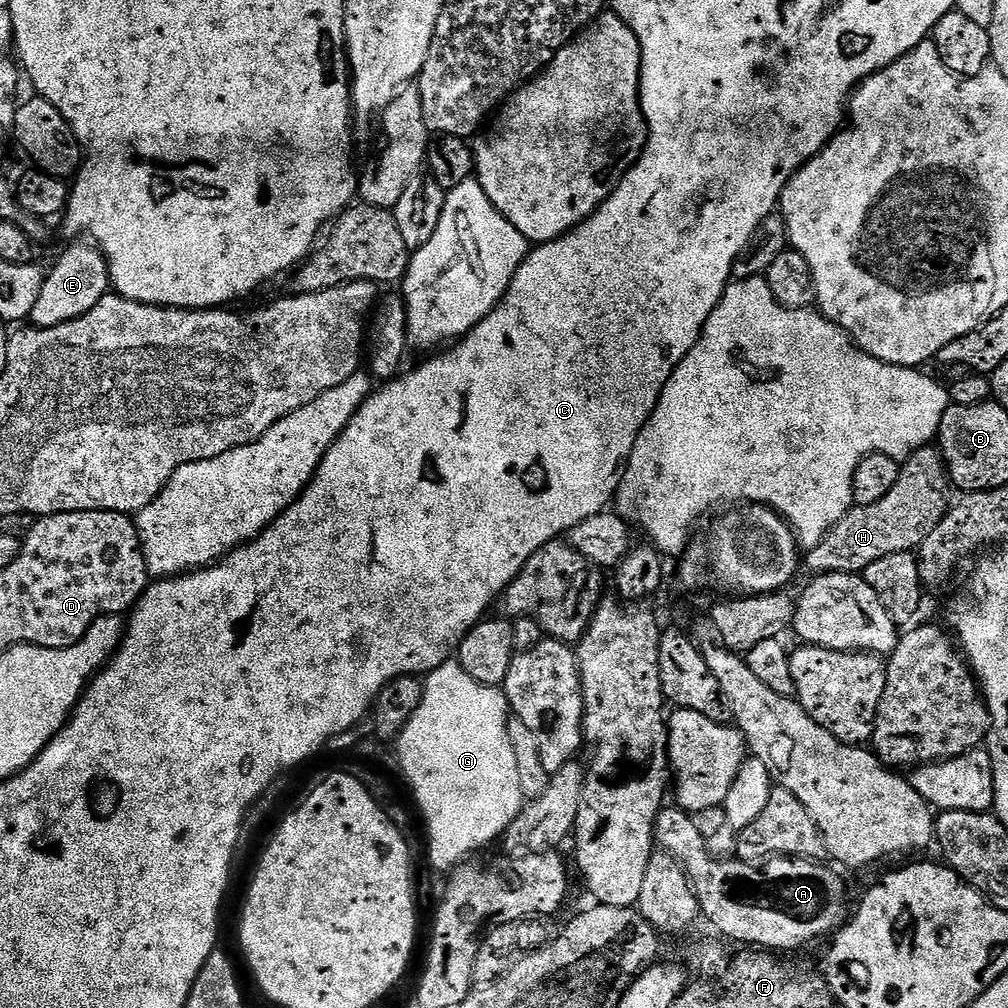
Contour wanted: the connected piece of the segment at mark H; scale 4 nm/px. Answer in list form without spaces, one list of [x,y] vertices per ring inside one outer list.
[[[936,446],[920,448],[903,461],[898,482],[885,497],[878,498],[878,502],[870,502],[870,506],[856,504],[824,535],[817,548],[807,549],[806,568],[808,564],[812,574],[863,574],[870,562],[878,562],[878,558],[886,558],[886,554],[919,549],[930,530],[934,530],[934,526],[938,526],[948,513],[948,488],[950,481],[944,453]]]

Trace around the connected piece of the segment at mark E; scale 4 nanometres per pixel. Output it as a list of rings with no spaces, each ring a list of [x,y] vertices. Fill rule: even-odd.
[[[72,242],[68,249],[61,254],[56,260],[56,265],[51,269],[47,269],[44,284],[40,288],[38,294],[38,302],[34,302],[34,310],[32,311],[30,320],[35,327],[53,328],[54,326],[62,326],[62,322],[74,322],[74,318],[82,318],[90,310],[94,310],[94,306],[98,306],[98,302],[103,296],[109,295],[110,277],[108,275],[108,257],[96,247],[95,243],[80,244],[84,242]]]

